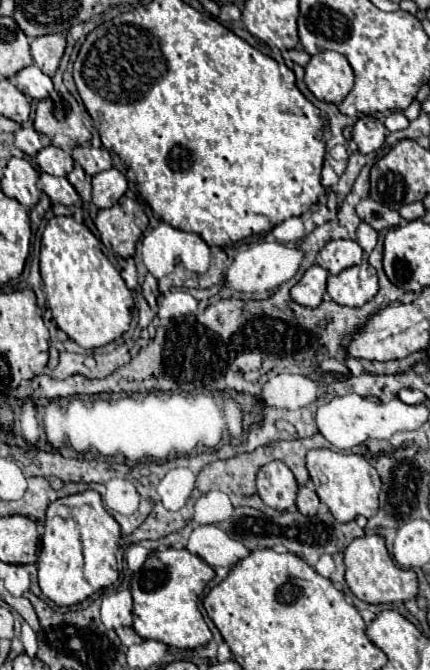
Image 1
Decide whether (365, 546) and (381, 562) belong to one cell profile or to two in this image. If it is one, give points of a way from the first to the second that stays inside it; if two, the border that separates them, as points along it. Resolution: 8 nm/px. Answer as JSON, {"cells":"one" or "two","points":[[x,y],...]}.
{"cells":"one","points":[[376,549]]}

